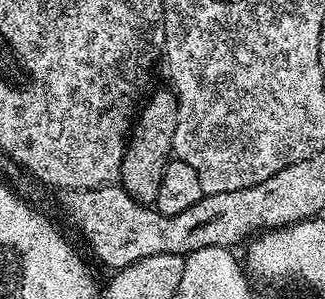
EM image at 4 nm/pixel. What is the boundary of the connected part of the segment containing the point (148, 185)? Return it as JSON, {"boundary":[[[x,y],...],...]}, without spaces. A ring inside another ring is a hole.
{"boundary":[[[174,89],[159,90],[151,99],[149,98],[142,103],[134,119],[133,129],[127,139],[127,150],[123,154],[126,177],[131,177],[128,182],[122,183],[123,191],[133,196],[133,200],[144,204],[154,204],[157,200],[157,188],[161,188],[161,176],[153,170],[151,174],[147,166],[155,165],[155,168],[159,168],[172,161],[173,132],[177,128],[176,120],[179,111],[179,99],[176,98]]]}

